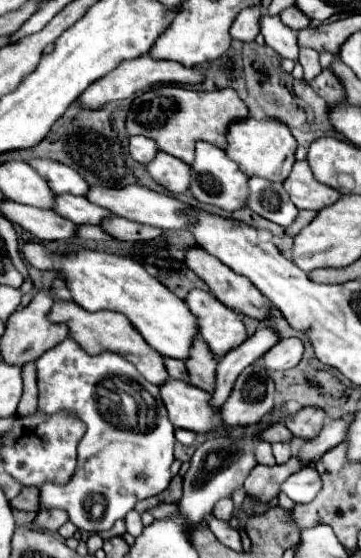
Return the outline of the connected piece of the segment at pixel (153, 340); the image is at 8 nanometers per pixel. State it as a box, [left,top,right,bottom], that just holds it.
[22,243,200,361]

